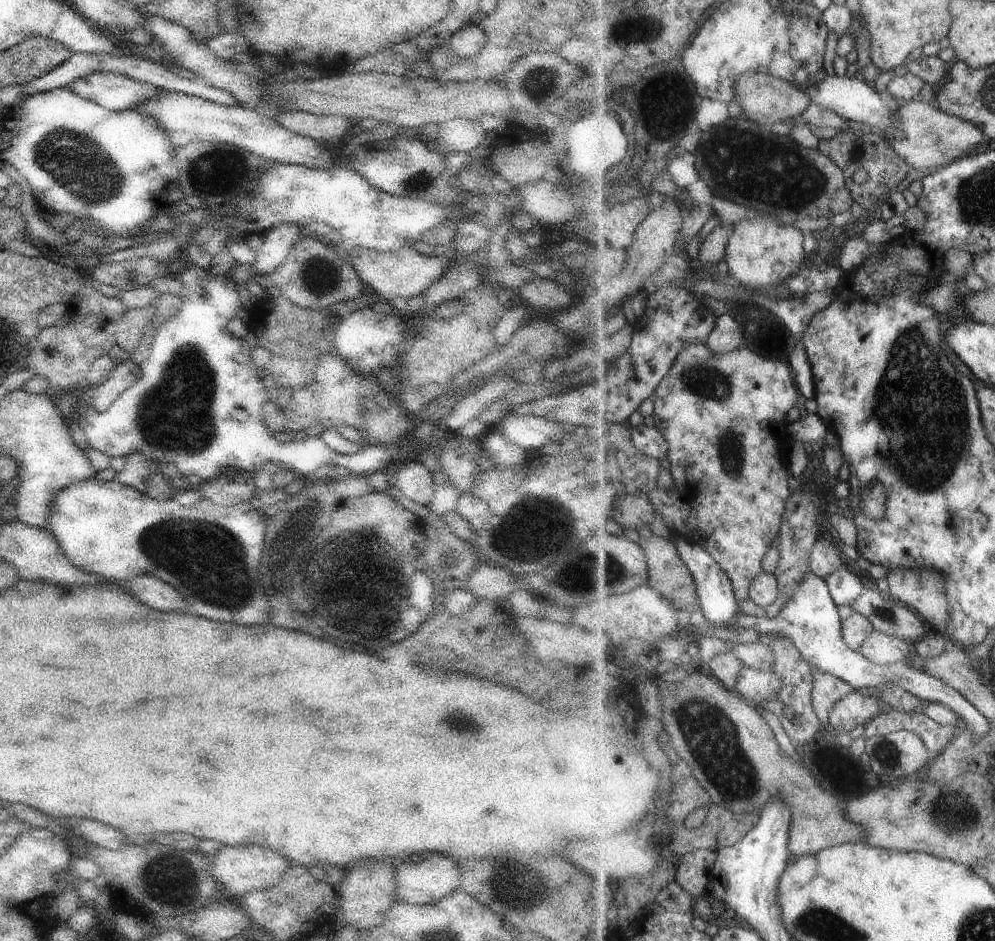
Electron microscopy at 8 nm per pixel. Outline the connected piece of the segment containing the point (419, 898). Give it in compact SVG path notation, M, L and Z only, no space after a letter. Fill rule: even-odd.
M438 852L418 862L402 862L396 883L399 899L422 906L444 898L459 888L460 873L459 861Z

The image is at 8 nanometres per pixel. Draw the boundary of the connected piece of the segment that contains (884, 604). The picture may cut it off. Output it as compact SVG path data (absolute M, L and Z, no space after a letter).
M876 587L865 588L864 594L856 600L856 604L852 604L852 607L854 612L868 616L876 630L898 636L911 643L922 640L933 630L918 611Z

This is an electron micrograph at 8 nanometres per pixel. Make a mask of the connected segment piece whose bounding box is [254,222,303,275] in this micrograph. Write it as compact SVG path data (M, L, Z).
M283 222L267 231L263 238L263 244L257 251L255 272L268 275L278 270L284 264L292 246L300 236L303 236L300 228L291 222Z

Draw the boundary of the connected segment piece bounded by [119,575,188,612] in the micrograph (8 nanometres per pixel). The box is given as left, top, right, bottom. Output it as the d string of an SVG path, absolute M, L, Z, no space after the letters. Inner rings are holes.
M138 575L128 582L119 582L119 584L154 610L158 608L164 612L172 612L172 610L184 610L188 606L188 602L182 598L178 590L152 575Z

